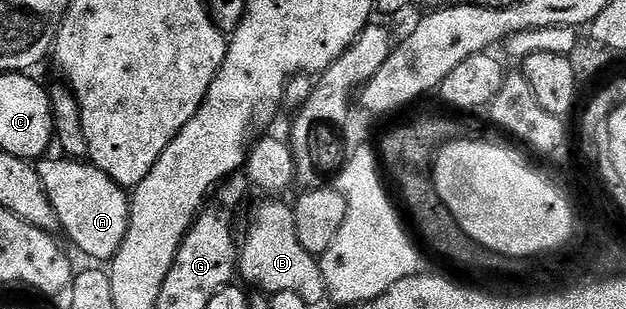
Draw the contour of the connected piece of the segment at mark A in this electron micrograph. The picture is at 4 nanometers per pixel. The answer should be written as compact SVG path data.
M45 157L35 164L38 177L42 179L44 192L60 222L60 231L68 234L68 239L84 255L92 259L110 261L118 253L122 241L126 241L126 229L130 221L130 195L125 188L111 179L102 169L93 167L91 162L59 157Z

